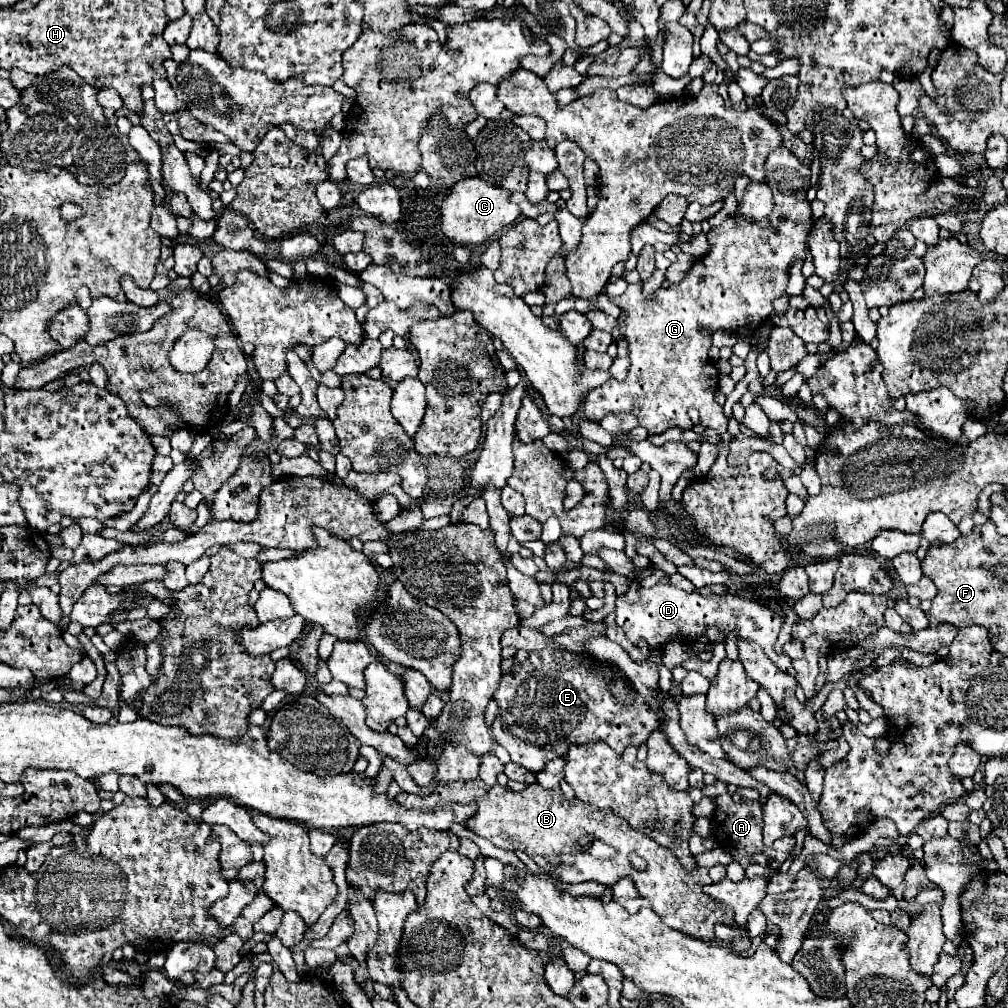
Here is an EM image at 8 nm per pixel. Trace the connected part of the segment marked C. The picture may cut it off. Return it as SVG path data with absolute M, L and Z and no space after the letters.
M466 177L458 181L450 189L450 195L442 203L442 231L446 237L450 237L456 243L484 243L486 239L498 235L502 229L506 229L510 223L514 223L522 213L516 203L510 201L508 189L490 185L488 181L480 177Z

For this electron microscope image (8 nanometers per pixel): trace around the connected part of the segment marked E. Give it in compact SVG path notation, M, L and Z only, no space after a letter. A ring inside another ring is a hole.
M554 649L530 653L530 657L524 663L514 665L506 675L502 675L500 687L494 693L496 701L500 703L500 709L498 709L498 717L492 723L492 735L496 743L500 743L510 753L514 763L538 773L544 769L548 761L564 757L570 745L592 743L592 741L604 741L618 755L622 755L622 751L628 745L638 747L640 743L648 739L648 735L654 729L658 729L658 715L644 705L644 699L640 695L636 695L632 709L622 709L622 705L618 705L614 697L610 695L608 681L602 675L588 673L590 671L588 663L564 669L554 663L552 655L554 655Z

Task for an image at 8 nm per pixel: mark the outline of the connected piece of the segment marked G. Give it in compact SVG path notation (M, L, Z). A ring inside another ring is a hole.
M786 147L772 151L764 167L766 183L774 193L774 209L766 219L750 222L738 215L726 219L722 225L710 229L710 253L704 259L698 259L680 283L674 283L668 289L656 289L650 301L642 297L642 283L628 285L626 293L614 299L614 303L628 313L624 337L628 341L632 363L624 381L610 379L606 381L606 385L600 385L586 395L584 413L588 419L602 419L606 413L632 413L638 419L638 425L646 427L652 435L662 433L670 427L692 429L688 409L696 407L700 413L700 423L704 427L716 429L718 435L726 433L728 419L724 417L722 407L714 401L714 391L718 389L718 371L708 359L710 333L716 329L726 329L736 335L750 335L766 317L774 313L772 301L786 293L788 269L792 259L806 257L806 237L812 227L810 203L806 201L806 189L810 187L810 167L800 163Z

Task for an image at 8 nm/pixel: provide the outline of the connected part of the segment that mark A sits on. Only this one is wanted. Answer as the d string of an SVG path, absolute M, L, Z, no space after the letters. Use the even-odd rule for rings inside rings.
M724 793L724 795L716 797L716 803L718 803L718 809L716 809L716 813L712 817L712 825L710 825L712 837L724 851L728 851L734 857L734 861L738 861L744 869L752 863L760 863L770 869L778 869L786 861L788 853L794 847L794 837L784 837L784 839L776 841L772 847L766 847L762 843L762 807L758 801L742 799L740 803L734 803L732 795Z

